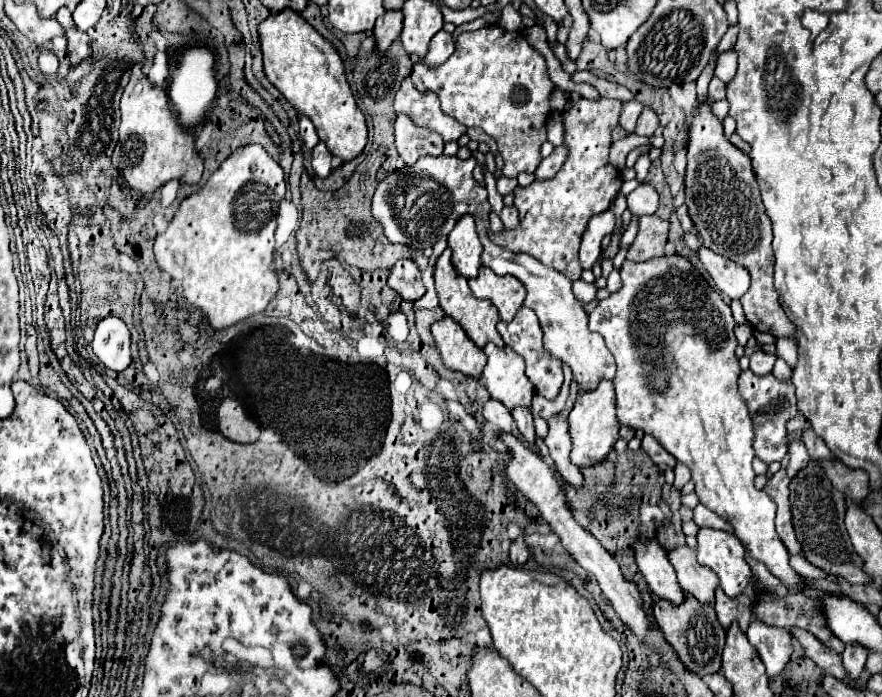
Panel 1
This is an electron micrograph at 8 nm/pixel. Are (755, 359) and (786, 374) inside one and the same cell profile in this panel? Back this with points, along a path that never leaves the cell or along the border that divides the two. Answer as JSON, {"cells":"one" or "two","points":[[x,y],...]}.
{"cells":"two","points":[[772,373],[774,369],[774,364],[776,363],[776,360],[779,357]]}

